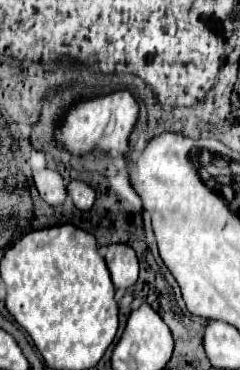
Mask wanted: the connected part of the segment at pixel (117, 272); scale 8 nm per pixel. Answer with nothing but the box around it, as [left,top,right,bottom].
[104,243,138,289]

